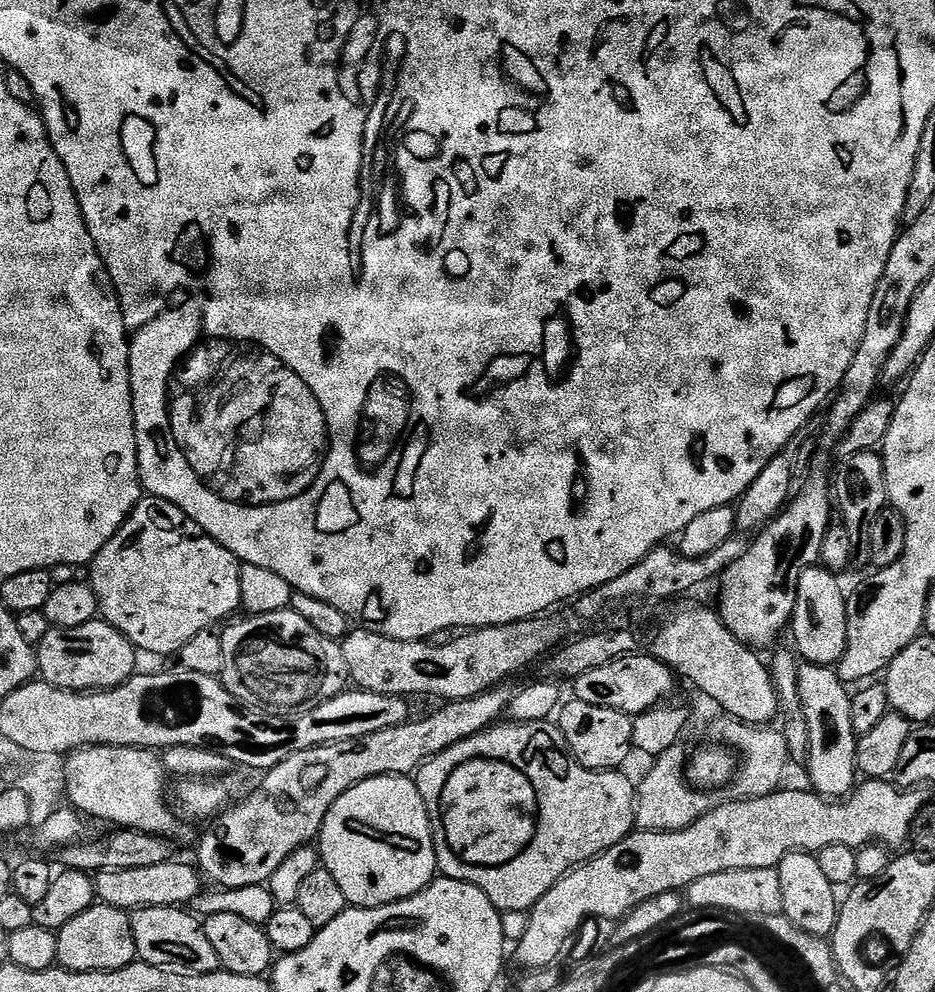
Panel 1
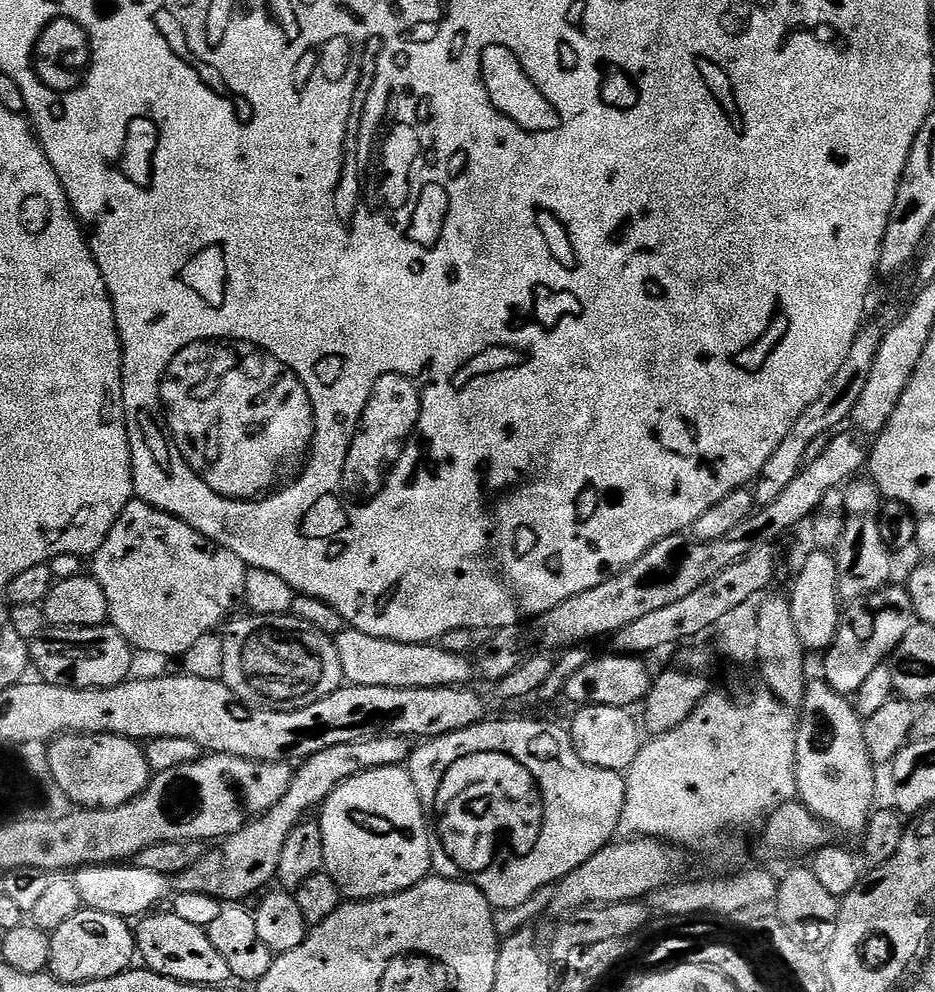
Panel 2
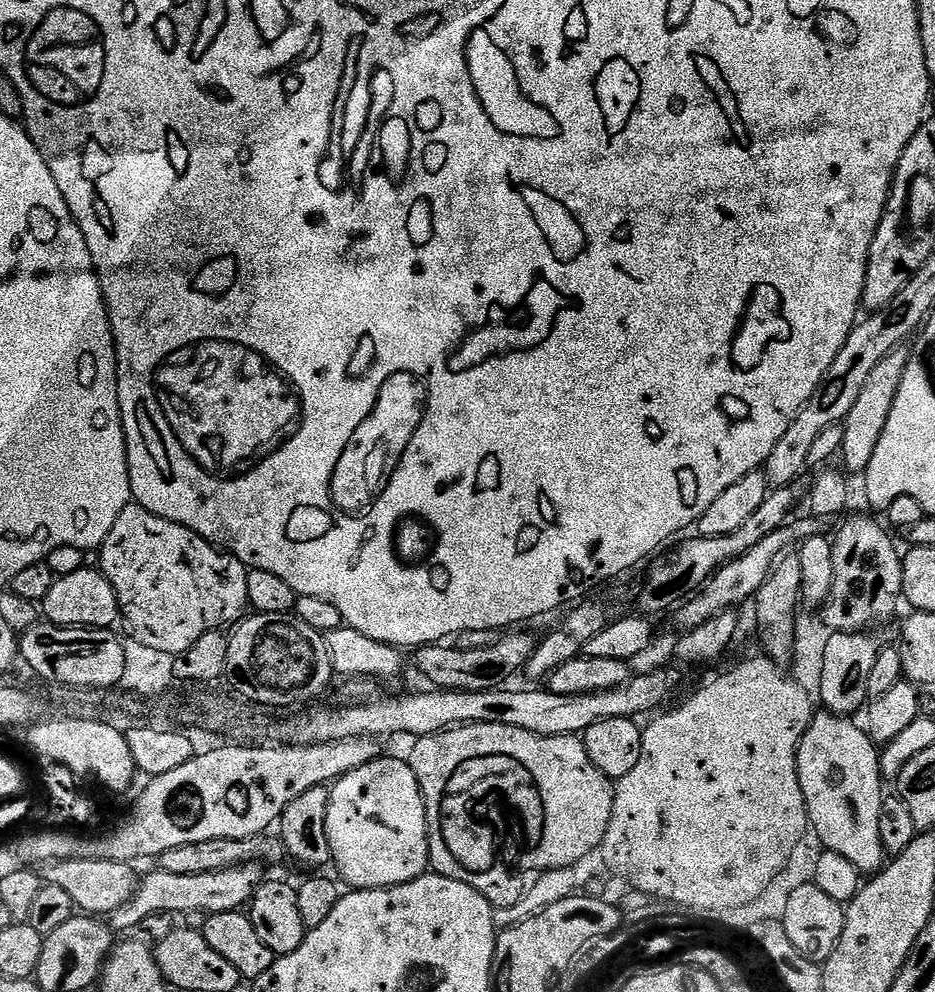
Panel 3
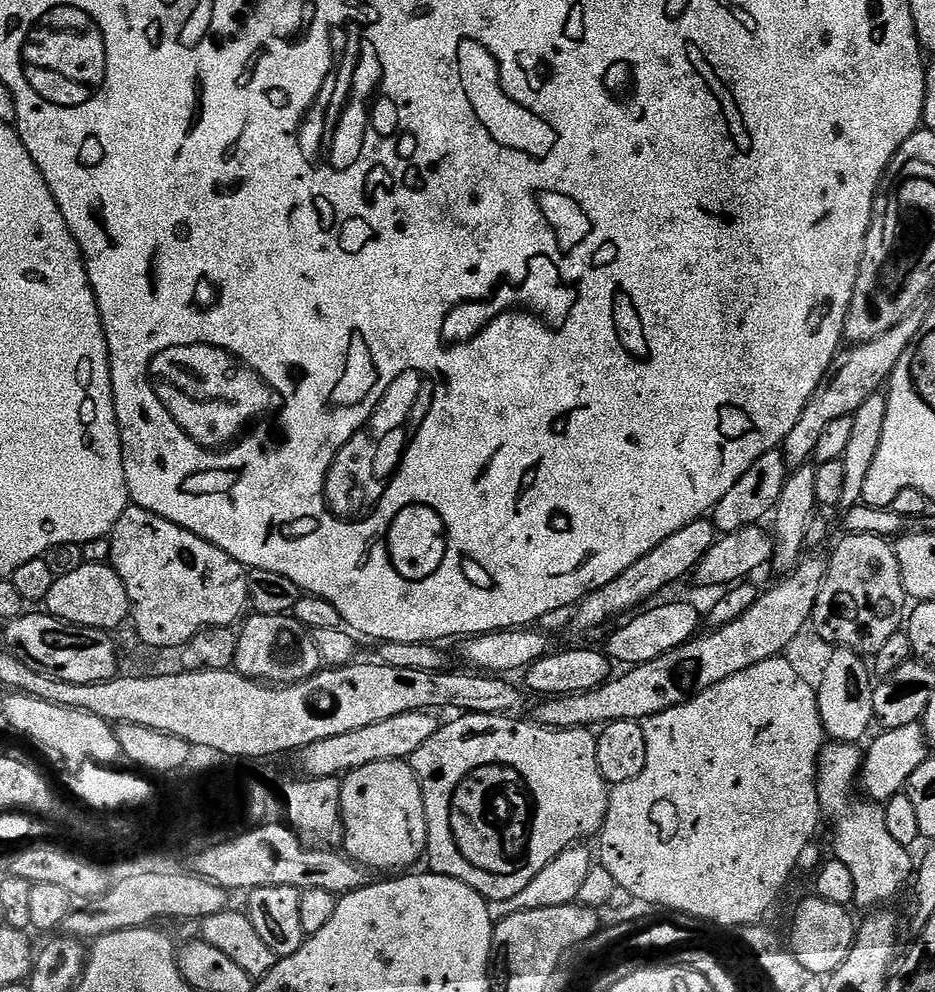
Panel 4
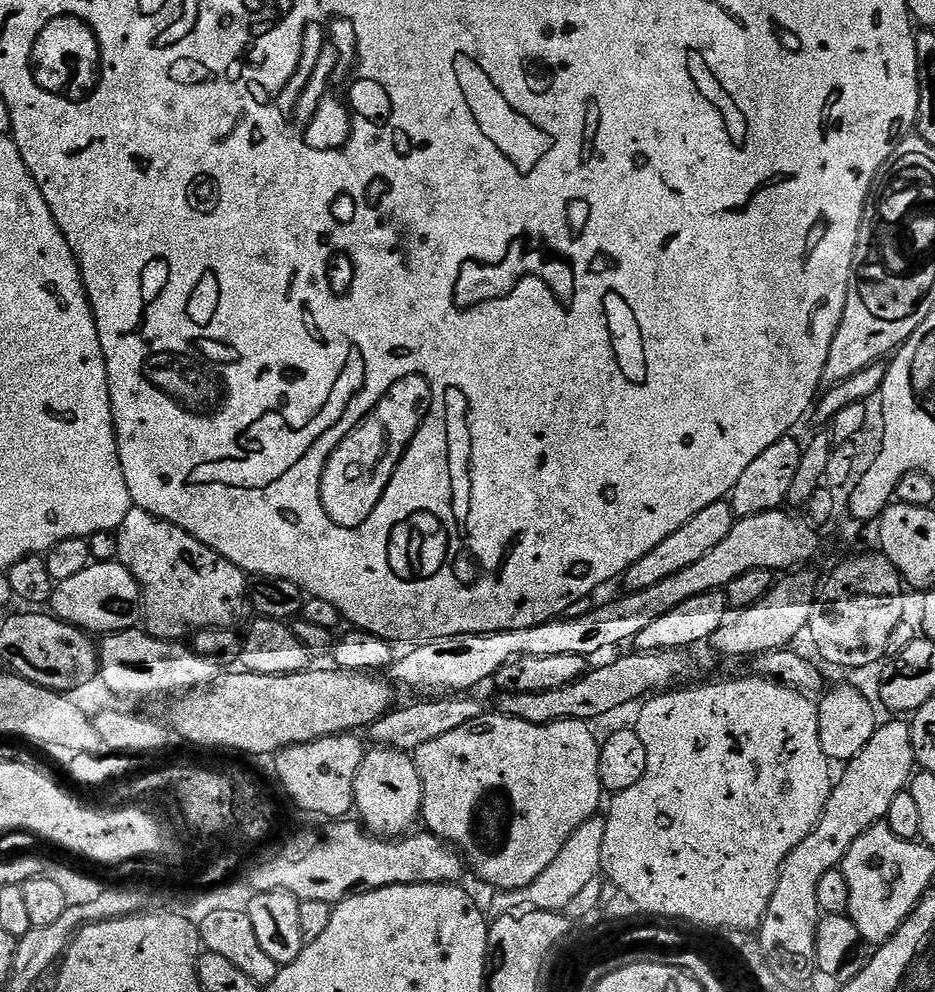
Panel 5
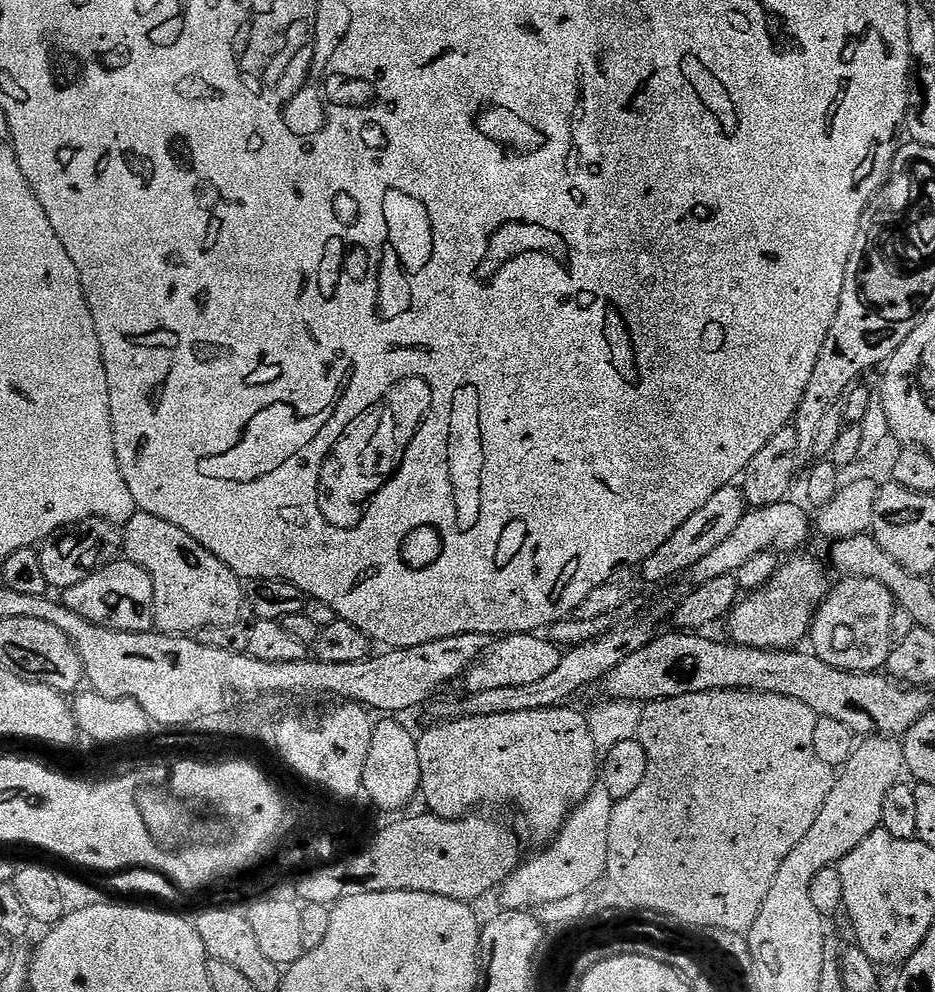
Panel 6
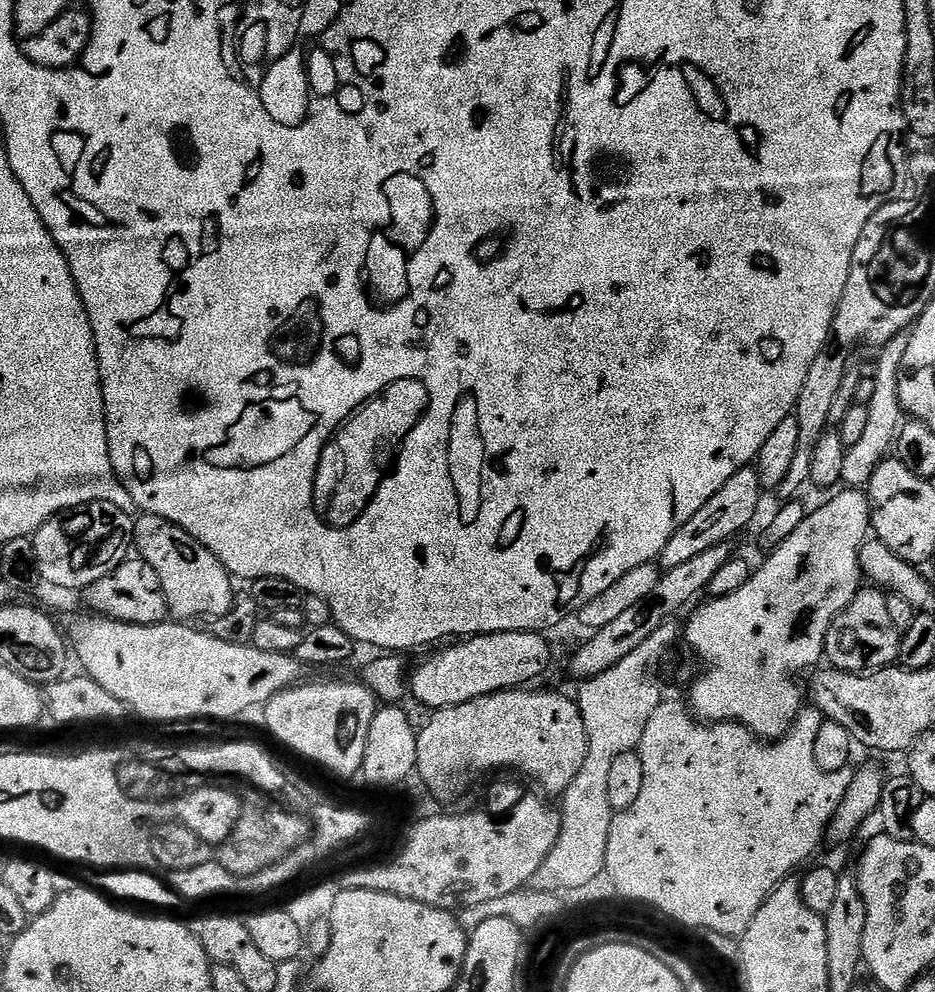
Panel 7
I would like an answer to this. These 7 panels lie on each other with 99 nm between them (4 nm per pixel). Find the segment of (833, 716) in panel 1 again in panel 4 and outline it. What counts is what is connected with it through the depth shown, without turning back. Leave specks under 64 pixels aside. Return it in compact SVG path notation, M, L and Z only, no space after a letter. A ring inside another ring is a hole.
M839 742L825 743L820 750L820 760L816 766L816 790L818 802L825 821L832 823L832 836L836 839L835 859L847 866L854 878L854 901L861 904L864 910L872 910L884 906L887 900L892 900L900 891L909 887L914 876L914 856L907 848L903 848L894 838L890 838L890 830L886 830L886 814L879 803L869 802L858 795L858 777L862 763L862 752L857 745L841 744Z

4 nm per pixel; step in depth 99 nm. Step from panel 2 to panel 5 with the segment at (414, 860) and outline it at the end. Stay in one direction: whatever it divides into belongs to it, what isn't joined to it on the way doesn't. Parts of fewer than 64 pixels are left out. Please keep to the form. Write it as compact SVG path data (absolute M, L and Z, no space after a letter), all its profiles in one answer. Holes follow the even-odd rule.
M376 746L365 755L356 775L354 808L357 813L360 811L363 827L373 836L399 838L405 835L413 827L411 824L421 819L423 802L424 784L416 769L416 761L409 753Z

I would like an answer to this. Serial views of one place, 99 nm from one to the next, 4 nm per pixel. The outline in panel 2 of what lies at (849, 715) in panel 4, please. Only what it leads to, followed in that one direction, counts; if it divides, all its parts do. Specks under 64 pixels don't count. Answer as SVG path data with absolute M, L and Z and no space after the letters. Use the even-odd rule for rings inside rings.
M889 586L871 597L870 604L872 613L869 616L856 616L853 620L845 619L841 623L840 630L836 633L836 641L823 653L822 679L845 698L851 697L858 690L858 686L866 682L866 677L895 653L914 623L907 587Z

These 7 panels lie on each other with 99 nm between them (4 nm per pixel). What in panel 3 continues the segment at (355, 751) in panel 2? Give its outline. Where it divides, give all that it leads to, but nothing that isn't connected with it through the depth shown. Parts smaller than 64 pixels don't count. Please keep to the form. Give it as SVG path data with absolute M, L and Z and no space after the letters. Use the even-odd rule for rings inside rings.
M256 862L239 864L236 868L227 868L221 872L210 874L194 874L183 876L182 874L166 874L159 870L153 870L148 877L139 881L136 892L126 902L126 906L118 906L110 917L110 927L113 933L128 932L131 928L139 926L143 920L156 916L159 912L234 912L243 909L251 901L257 888L265 879L266 873L259 868Z

